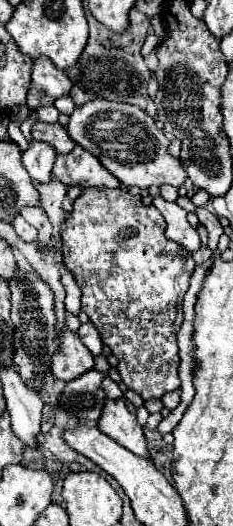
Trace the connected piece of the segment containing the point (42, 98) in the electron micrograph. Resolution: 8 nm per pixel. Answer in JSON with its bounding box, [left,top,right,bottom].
[27,56,71,110]

